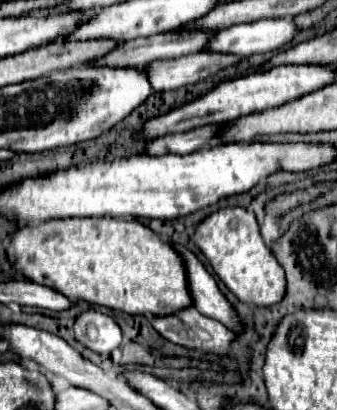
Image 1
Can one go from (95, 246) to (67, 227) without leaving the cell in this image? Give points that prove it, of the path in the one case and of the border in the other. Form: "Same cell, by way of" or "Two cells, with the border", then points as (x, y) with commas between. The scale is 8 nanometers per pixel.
Same cell, by way of (77, 243)

